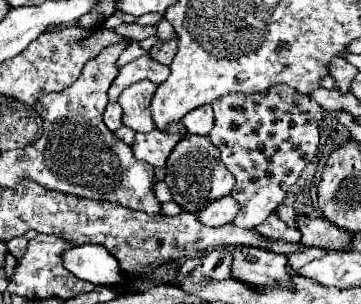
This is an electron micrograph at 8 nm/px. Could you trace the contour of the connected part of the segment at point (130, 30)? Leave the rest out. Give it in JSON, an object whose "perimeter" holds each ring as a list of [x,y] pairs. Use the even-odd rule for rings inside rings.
{"perimeter":[[[122,23],[115,28],[116,33],[127,37],[132,42],[142,41],[148,37],[155,36],[157,31],[155,26]]]}

